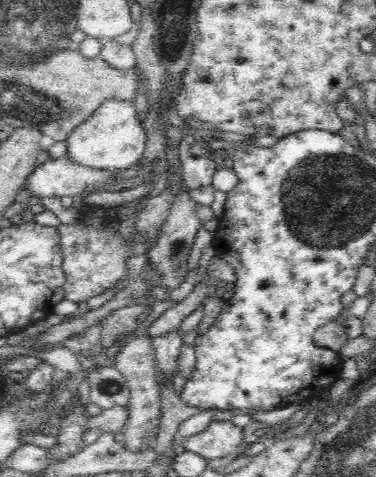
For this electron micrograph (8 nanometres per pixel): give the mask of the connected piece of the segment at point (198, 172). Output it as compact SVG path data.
M190 138L184 139L178 148L181 159L181 171L183 172L180 178L189 189L211 185L213 174L220 167L219 160L192 155L190 153L192 141Z

